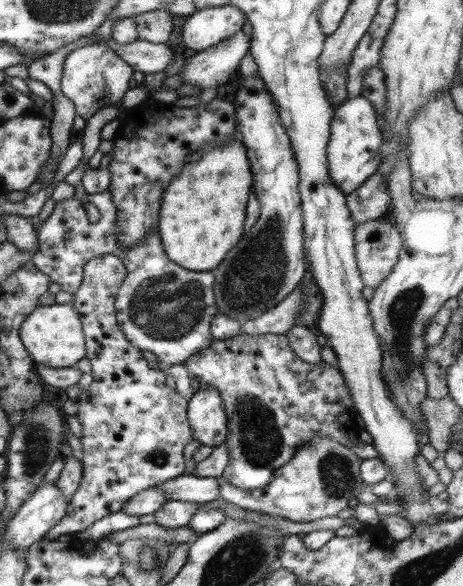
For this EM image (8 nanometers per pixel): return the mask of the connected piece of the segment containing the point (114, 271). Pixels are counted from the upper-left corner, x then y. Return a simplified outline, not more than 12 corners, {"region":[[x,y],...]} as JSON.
{"region":[[115,255],[72,294],[91,383],[74,536],[185,471],[187,402],[117,324]]}

